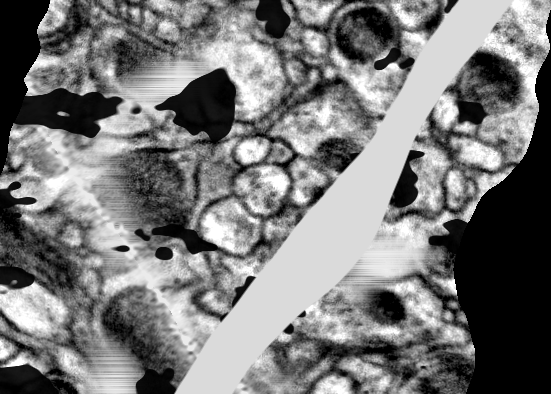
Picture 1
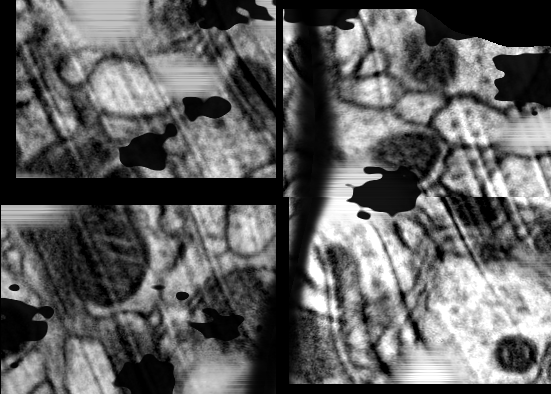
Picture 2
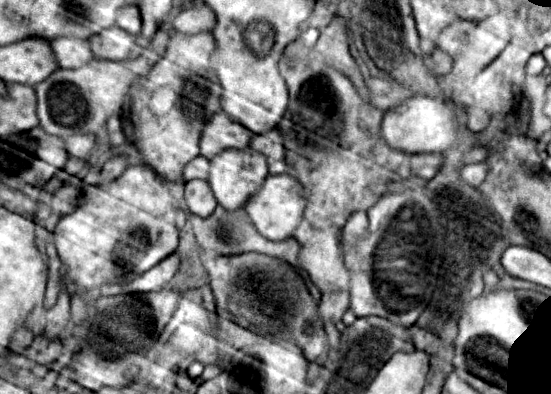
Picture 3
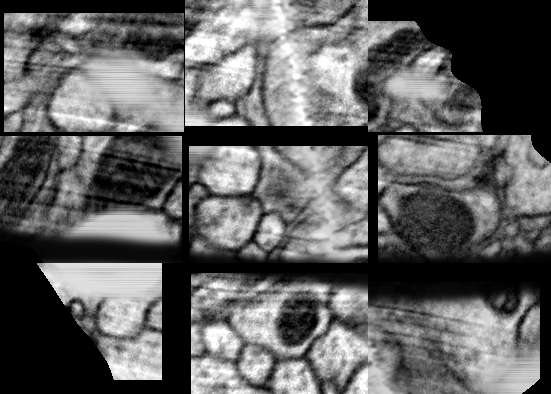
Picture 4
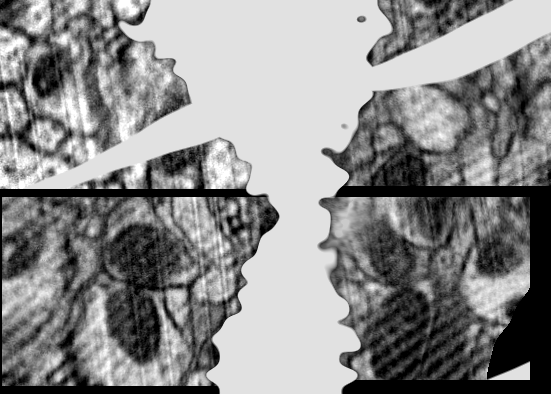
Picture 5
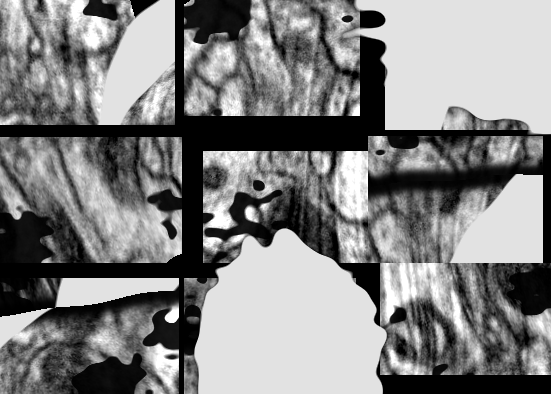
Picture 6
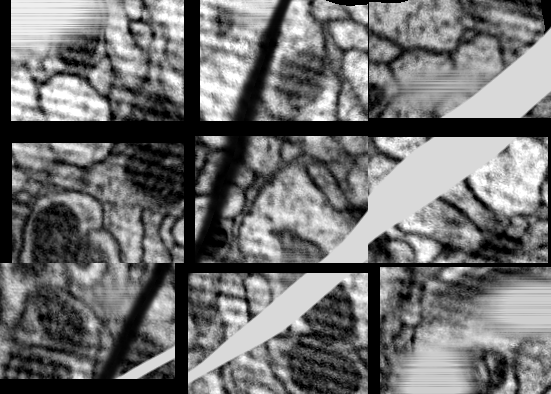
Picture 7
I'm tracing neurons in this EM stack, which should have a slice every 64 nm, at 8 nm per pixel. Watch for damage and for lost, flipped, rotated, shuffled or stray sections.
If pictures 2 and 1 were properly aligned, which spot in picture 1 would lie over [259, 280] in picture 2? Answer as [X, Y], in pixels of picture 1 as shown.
[180, 199]

